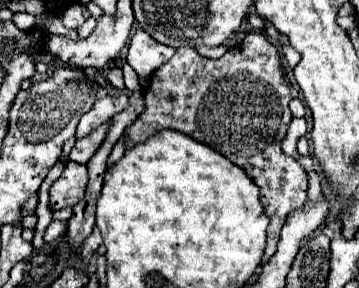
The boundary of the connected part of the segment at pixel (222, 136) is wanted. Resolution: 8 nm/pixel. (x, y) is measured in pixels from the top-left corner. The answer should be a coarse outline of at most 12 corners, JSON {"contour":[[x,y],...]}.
{"contour":[[259,31],[191,47],[151,75],[125,149],[173,129],[259,185],[267,259],[307,199],[281,149],[293,119]]}

